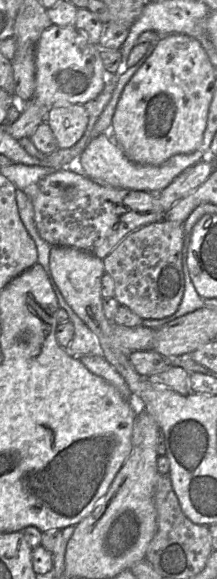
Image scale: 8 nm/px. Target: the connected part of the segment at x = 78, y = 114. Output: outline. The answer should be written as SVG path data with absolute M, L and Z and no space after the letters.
M67 101L56 102L46 117L59 149L72 147L83 136L88 121L89 113L85 105Z

